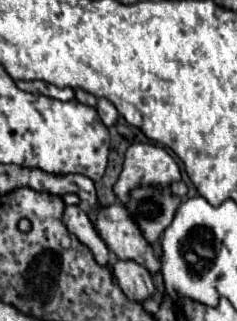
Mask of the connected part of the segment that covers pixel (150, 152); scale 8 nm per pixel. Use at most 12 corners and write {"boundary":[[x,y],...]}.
{"boundary":[[158,145],[126,151],[114,193],[126,203],[140,185],[180,181],[174,157]]}

